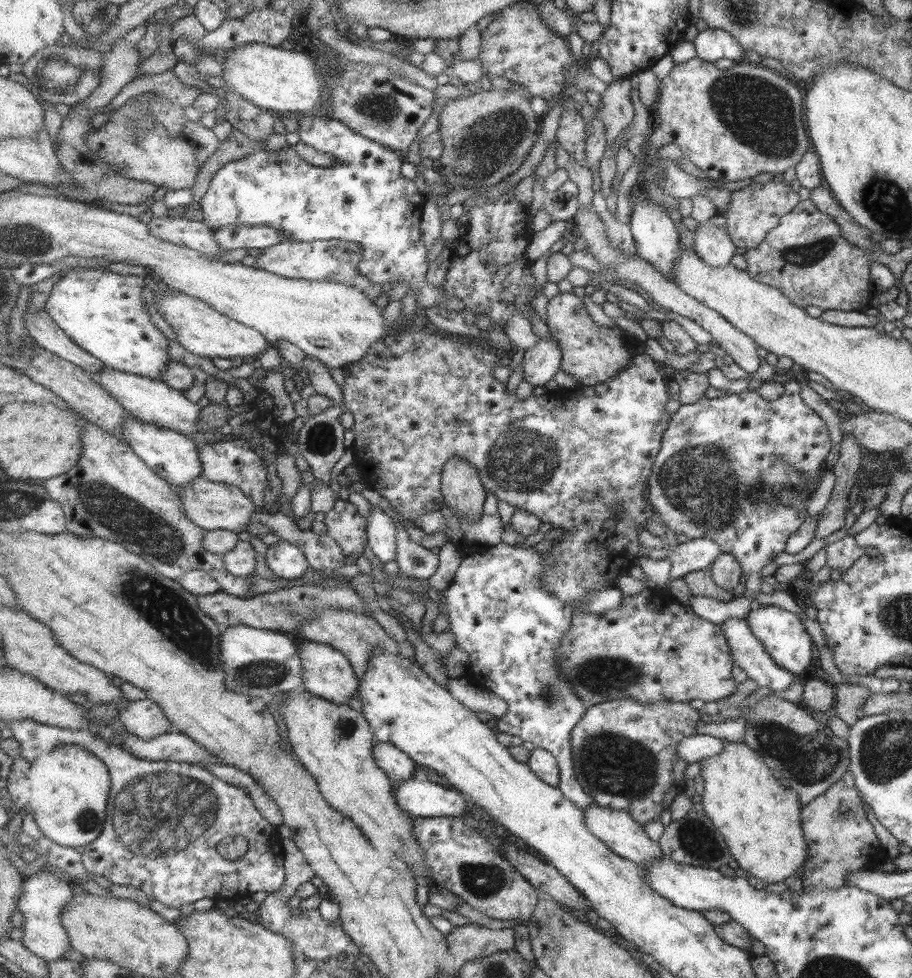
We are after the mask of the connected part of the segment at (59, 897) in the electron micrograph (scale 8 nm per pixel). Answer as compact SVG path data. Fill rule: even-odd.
M39 871L24 879L17 910L24 916L22 943L39 958L46 961L59 960L72 948L68 932L60 917L60 912L69 904L71 898L73 898L73 889L69 886L69 882L58 878L57 874Z

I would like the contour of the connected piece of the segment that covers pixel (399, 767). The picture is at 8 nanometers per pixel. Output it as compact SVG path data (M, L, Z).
M390 743L377 744L373 749L373 758L388 773L389 778L395 784L407 782L422 772L418 764L409 755L404 754L403 751Z

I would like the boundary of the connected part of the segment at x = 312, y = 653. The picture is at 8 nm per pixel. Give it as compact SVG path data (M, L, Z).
M304 638L298 639L299 653L305 671L304 688L311 694L333 701L335 704L347 704L349 698L358 696L360 688L359 677L356 676L350 660L344 656L340 650L333 648L327 644L319 644L318 642L308 641Z

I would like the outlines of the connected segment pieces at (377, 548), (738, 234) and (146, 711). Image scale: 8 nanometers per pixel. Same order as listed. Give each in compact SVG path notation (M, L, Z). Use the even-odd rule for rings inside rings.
M370 505L367 518L369 548L385 563L395 561L398 547L398 528L393 518L379 506Z
M758 178L746 188L731 193L729 206L722 214L725 217L723 229L737 248L753 249L764 242L768 232L779 224L780 218L792 211L798 203L798 194L785 183Z
M149 698L131 701L122 712L120 723L143 740L151 740L173 731L173 722L157 701Z

